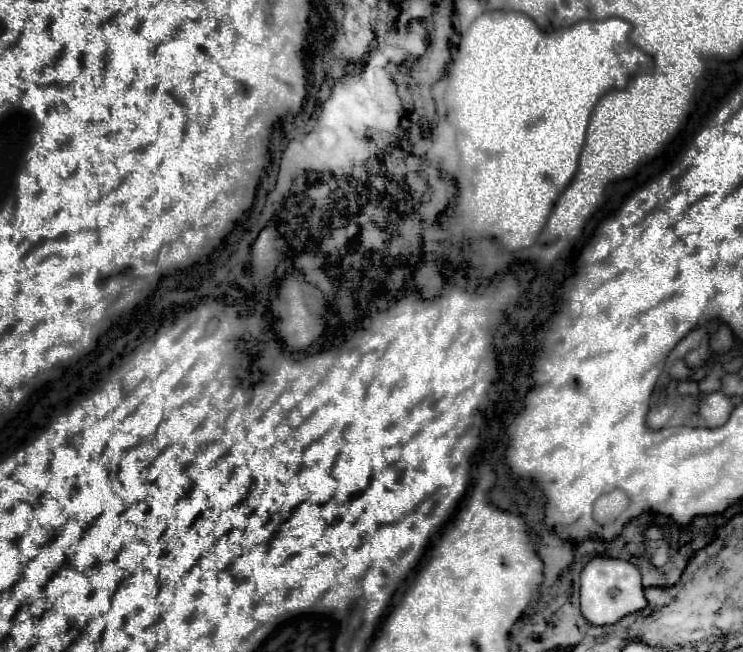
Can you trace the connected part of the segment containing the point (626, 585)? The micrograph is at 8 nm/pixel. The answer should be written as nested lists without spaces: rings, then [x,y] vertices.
[[[612,557],[592,559],[582,569],[580,575],[580,605],[582,605],[582,615],[592,625],[612,625],[622,617],[644,609],[646,597],[644,597],[644,587],[640,583],[638,567],[628,561],[612,559]]]

